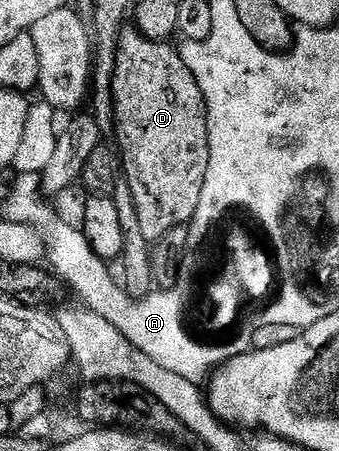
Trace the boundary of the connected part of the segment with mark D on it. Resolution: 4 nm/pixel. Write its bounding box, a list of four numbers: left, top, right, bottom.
[113,28,208,244]

